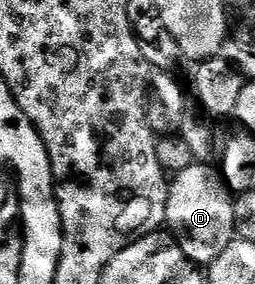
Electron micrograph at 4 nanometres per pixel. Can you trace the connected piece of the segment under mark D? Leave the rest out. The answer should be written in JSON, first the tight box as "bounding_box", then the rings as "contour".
{"bounding_box":[165,161,235,265],"contour":[[[197,161],[191,163],[188,169],[177,172],[169,188],[165,222],[169,234],[194,263],[209,265],[235,238],[235,196],[215,168],[213,171],[210,165]]]}

